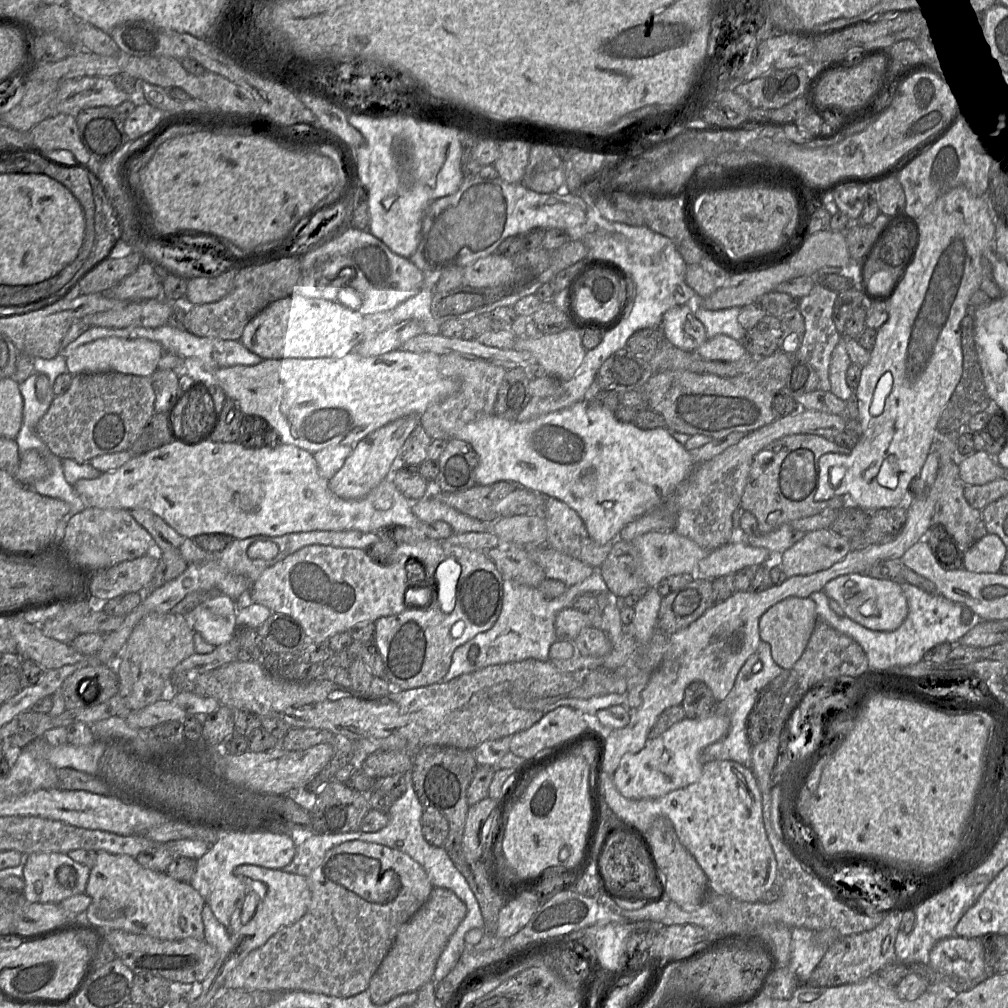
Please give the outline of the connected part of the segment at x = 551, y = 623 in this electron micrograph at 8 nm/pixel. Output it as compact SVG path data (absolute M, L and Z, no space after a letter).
M595 571L581 583L567 587L566 591L556 598L545 596L537 588L503 578L503 605L499 618L491 629L477 634L474 638L455 649L449 671L442 682L448 682L463 674L475 672L492 665L518 662L526 659L549 660L550 647L559 639L555 628L557 614L563 609L573 607L576 599L585 593L607 593L612 597L617 597L610 592L599 571Z

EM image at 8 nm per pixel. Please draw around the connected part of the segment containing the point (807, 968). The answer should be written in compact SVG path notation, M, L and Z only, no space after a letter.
M791 928L789 970L799 982L806 983L825 955L825 949L814 944L814 932L807 928Z

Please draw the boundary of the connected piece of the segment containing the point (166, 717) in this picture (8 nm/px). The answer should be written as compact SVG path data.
M161 699L143 709L128 712L123 719L131 727L152 729L166 722L183 723L189 716L171 701Z

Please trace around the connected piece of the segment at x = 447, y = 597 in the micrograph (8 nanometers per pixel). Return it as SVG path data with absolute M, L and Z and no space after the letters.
M450 557L442 561L435 570L435 586L429 586L428 593L445 613L450 613L456 602L457 583L461 574L461 565Z

